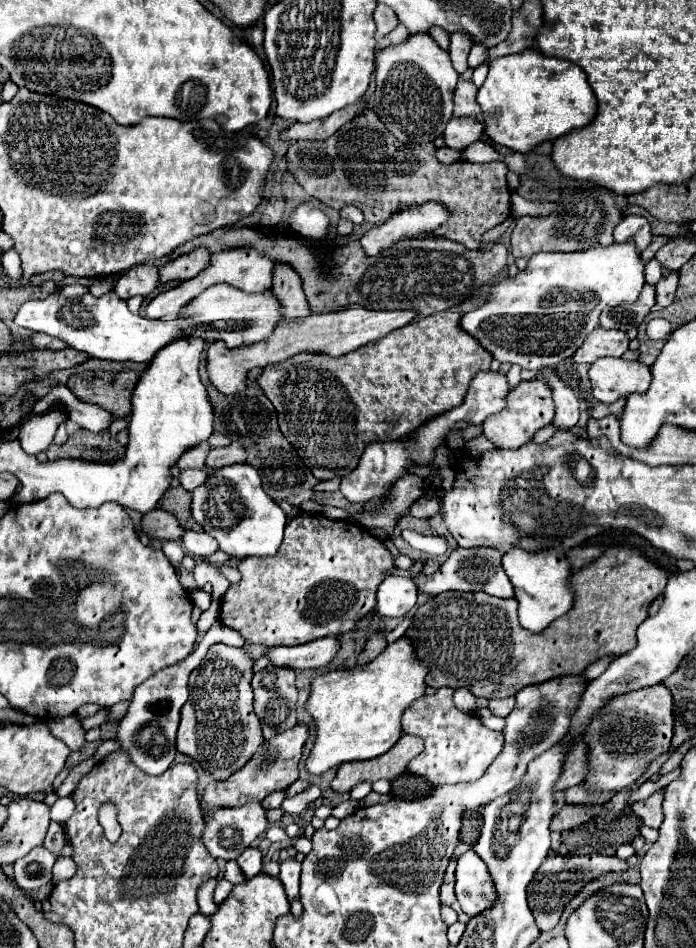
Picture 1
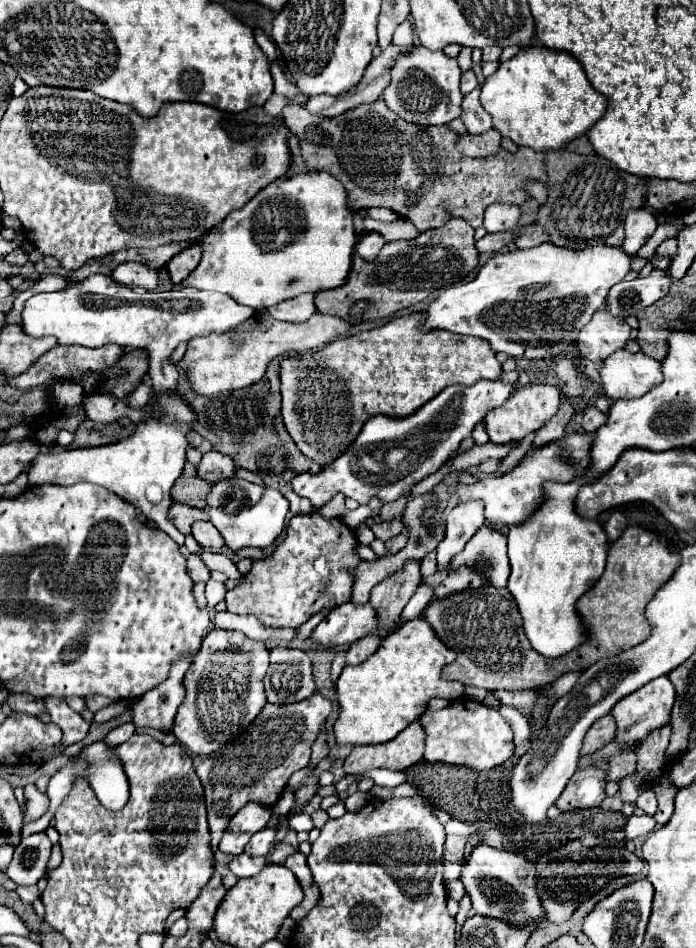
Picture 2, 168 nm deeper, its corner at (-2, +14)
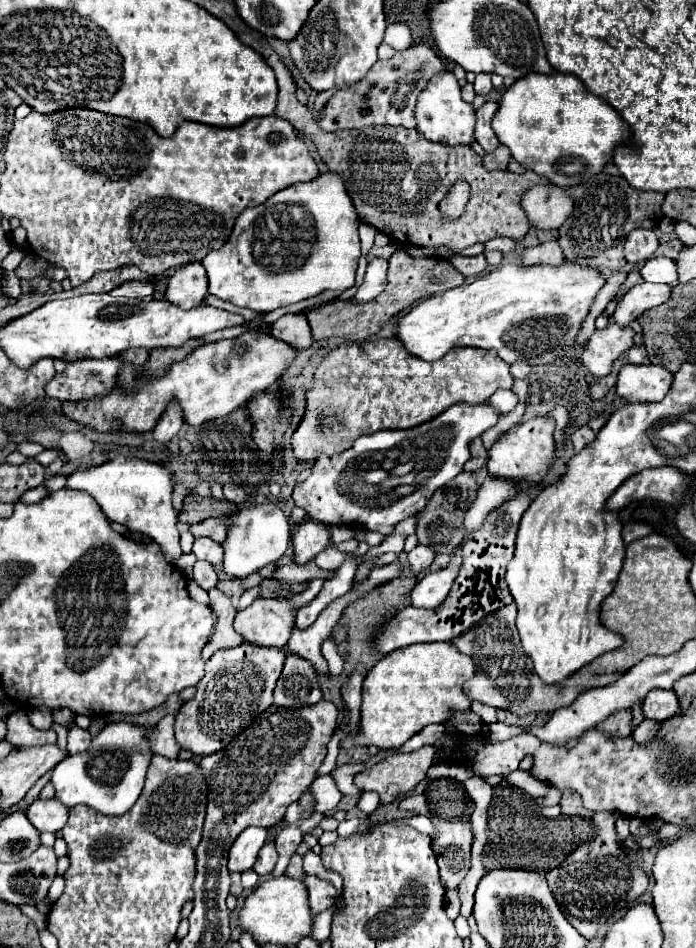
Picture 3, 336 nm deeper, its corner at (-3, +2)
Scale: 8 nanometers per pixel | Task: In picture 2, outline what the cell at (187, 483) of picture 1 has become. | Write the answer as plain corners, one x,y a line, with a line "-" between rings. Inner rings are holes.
205,452
203,460
199,464
197,476
209,482
219,482
221,478
233,478
237,474
237,464
231,456
225,456
221,452

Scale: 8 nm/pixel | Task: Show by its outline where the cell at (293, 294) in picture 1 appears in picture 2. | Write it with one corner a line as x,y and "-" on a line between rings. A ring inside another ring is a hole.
301,294
289,300
283,300
275,306
269,308
269,314
275,320
285,320
285,322
305,322
313,312
315,312
315,304
313,304
313,296
315,294

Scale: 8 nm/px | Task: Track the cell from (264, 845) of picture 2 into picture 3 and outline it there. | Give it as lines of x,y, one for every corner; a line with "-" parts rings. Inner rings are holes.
268,842
268,844
264,844
262,846
262,850
258,852
258,860
256,860
256,864
254,864
254,872
258,872
260,876
262,874
270,874
272,870
274,870
274,866
276,866
276,848
274,848
274,844
272,842

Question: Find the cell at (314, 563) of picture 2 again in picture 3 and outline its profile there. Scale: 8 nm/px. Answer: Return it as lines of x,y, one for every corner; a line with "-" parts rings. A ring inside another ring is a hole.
256,598
234,618
234,630
256,646
282,648
296,626
298,608
286,598

